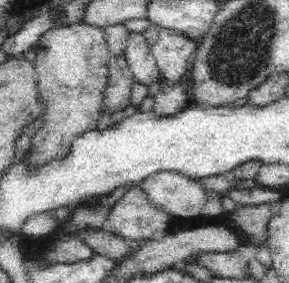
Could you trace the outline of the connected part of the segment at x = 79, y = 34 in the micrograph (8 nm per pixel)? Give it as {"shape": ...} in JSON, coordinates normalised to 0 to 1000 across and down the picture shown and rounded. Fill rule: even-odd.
{"shape":[[[284,81],[187,95],[163,106],[128,148],[125,216],[131,343],[156,396],[149,442],[107,498],[100,580],[152,580],[208,565],[242,530],[235,509],[256,481],[325,459],[356,389],[356,350],[377,293],[370,237],[374,166],[353,95]]]}

